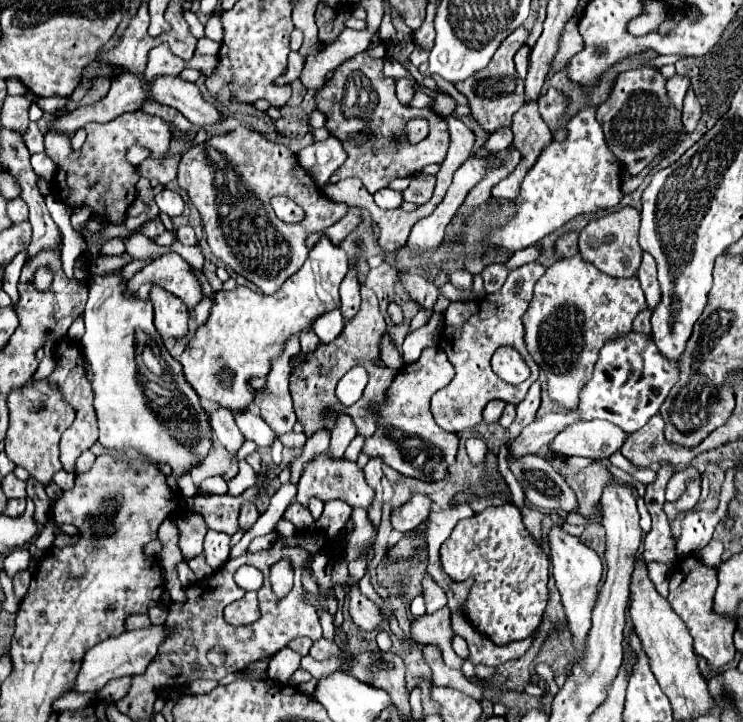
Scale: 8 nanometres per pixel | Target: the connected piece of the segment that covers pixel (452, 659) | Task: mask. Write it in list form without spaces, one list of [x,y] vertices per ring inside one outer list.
[[[442,608],[434,614],[426,614],[422,618],[412,620],[412,628],[410,628],[410,640],[414,640],[416,644],[436,644],[440,646],[442,654],[444,654],[444,662],[450,668],[462,668],[464,660],[456,656],[456,652],[450,646],[454,632],[450,628],[450,610]]]

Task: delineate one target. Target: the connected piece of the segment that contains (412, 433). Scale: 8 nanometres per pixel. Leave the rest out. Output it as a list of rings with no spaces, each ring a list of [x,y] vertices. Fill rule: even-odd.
[[[426,348],[420,360],[404,364],[388,386],[388,392],[384,392],[384,404],[372,404],[380,416],[376,420],[376,432],[364,442],[362,454],[370,458],[382,458],[384,464],[410,478],[426,482],[442,480],[448,468],[456,462],[460,438],[454,432],[442,430],[432,420],[430,398],[436,390],[448,386],[452,376],[454,368],[440,348]]]

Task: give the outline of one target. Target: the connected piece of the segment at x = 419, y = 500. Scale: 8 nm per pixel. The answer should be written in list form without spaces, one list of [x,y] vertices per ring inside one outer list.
[[[414,494],[400,508],[392,510],[390,514],[392,528],[402,534],[412,532],[418,528],[418,524],[422,524],[428,518],[428,512],[430,512],[430,498],[424,494]]]

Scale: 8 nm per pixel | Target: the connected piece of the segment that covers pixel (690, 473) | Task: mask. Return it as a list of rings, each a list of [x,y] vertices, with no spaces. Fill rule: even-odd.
[[[694,468],[678,470],[678,472],[672,476],[672,480],[668,482],[668,488],[666,488],[666,500],[668,500],[668,502],[676,502],[676,500],[684,494],[686,482],[688,482],[690,478],[696,478],[698,474],[700,474],[700,472],[696,472]]]

